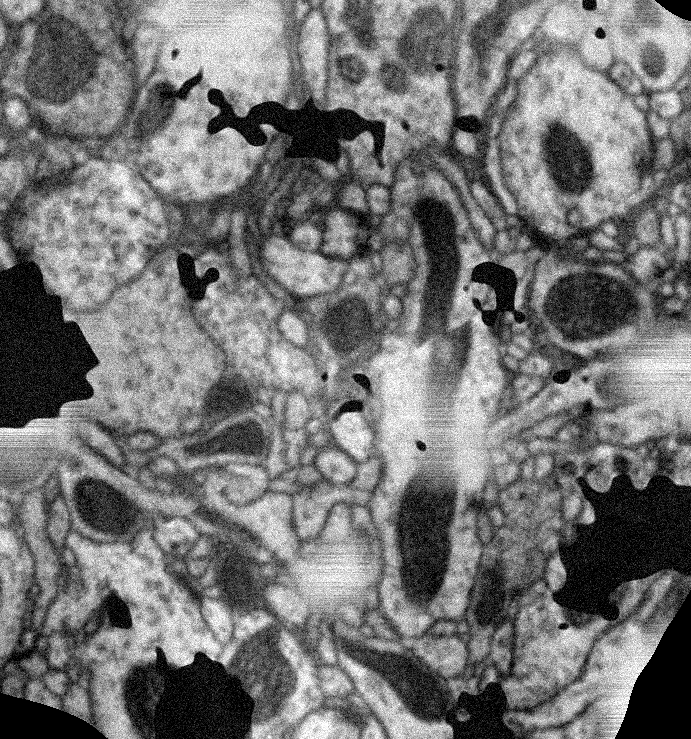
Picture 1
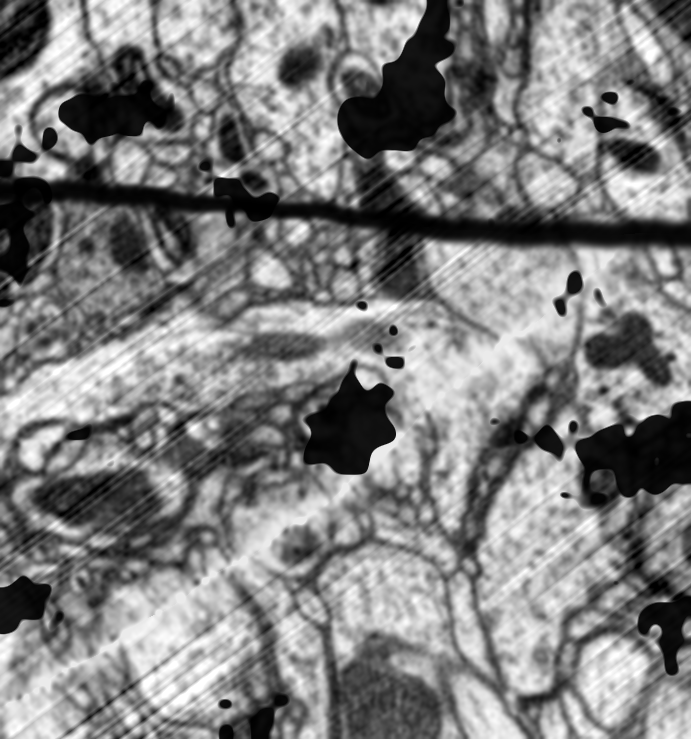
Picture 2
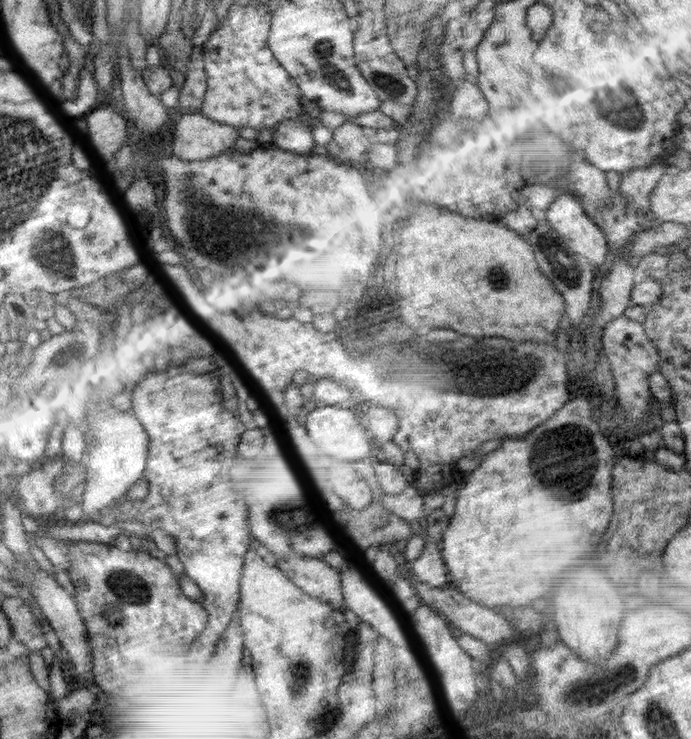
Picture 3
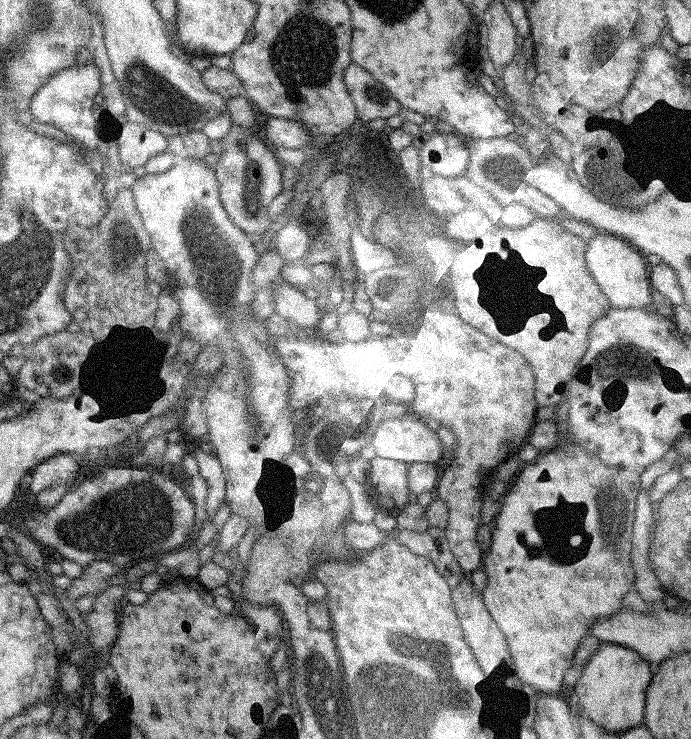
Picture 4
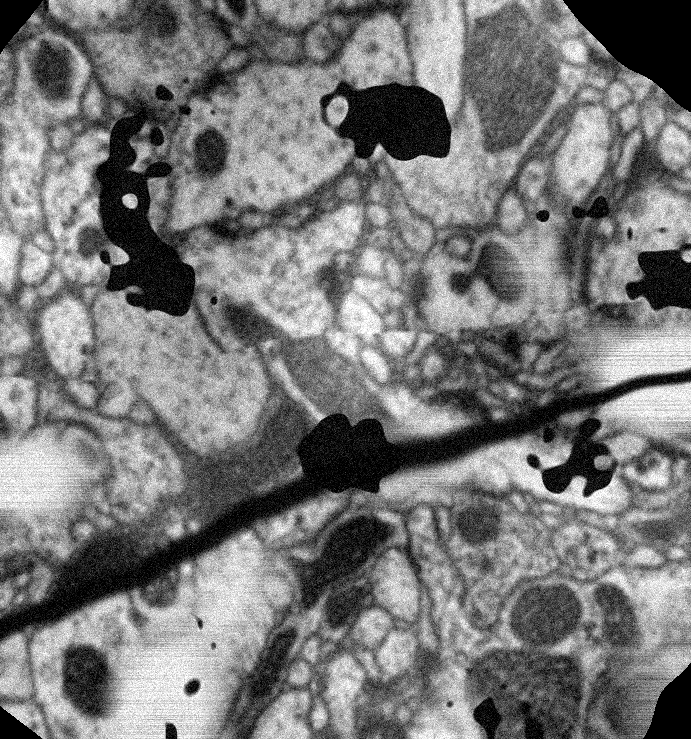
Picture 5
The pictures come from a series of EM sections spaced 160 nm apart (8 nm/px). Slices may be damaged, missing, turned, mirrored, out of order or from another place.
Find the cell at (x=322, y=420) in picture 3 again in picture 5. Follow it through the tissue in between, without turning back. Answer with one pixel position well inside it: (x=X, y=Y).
(x=362, y=325)

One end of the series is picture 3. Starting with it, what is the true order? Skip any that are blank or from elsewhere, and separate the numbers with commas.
3, 5, 2, 4, 1

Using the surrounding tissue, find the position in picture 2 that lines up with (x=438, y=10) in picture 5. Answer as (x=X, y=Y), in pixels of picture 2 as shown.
(x=478, y=726)

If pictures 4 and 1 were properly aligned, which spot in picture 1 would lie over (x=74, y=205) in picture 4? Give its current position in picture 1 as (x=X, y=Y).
(x=535, y=625)

